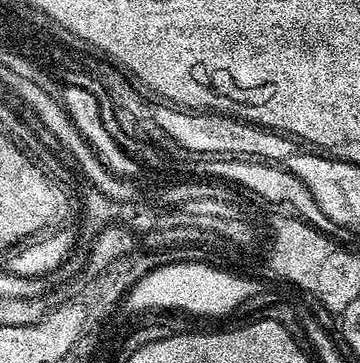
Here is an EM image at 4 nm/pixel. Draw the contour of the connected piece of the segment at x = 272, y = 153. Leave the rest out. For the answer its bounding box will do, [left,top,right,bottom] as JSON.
[146,105,293,161]

